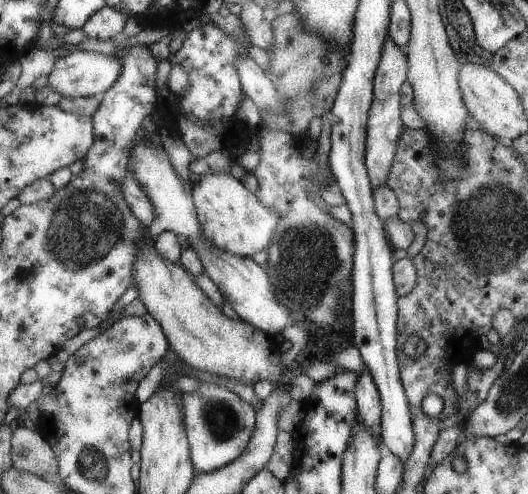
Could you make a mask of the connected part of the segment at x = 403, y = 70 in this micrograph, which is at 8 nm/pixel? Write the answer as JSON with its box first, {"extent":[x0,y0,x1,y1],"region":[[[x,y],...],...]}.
{"extent":[366,35,408,187],"region":[[[387,35],[383,55],[375,75],[374,96],[368,121],[366,141],[366,166],[374,187],[383,187],[389,181],[394,167],[399,141],[405,133],[406,125],[402,118],[402,85],[408,80],[408,59],[406,49],[399,47],[390,35]]]}

